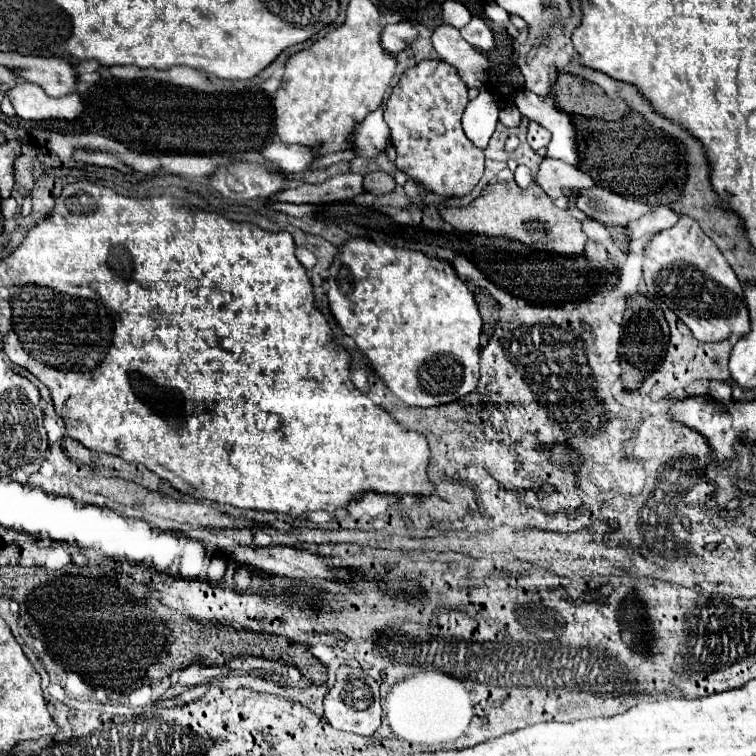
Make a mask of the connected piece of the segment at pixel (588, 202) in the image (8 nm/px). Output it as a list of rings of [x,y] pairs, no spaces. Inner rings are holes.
[[[591,188],[591,190],[579,190],[577,208],[585,212],[589,218],[605,224],[605,226],[625,226],[631,220],[637,220],[651,212],[647,204],[627,200],[619,194],[613,194],[605,188]]]

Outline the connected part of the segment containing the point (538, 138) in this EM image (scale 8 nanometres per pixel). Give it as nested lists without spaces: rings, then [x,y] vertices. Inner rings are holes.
[[[531,122],[531,124],[529,124],[527,142],[531,144],[531,148],[533,148],[533,150],[545,148],[545,146],[549,144],[549,140],[551,140],[551,132],[549,132],[549,130],[541,128],[541,126],[539,126],[539,124],[535,124],[535,122]]]

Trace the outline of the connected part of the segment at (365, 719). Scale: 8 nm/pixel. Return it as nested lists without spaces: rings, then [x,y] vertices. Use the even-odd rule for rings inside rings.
[[[339,666],[335,672],[335,684],[323,700],[325,718],[329,724],[343,732],[355,732],[361,736],[371,736],[381,726],[381,704],[379,704],[379,684],[363,670],[353,666]]]

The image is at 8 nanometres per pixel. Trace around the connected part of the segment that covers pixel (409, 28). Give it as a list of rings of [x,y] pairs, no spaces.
[[[407,20],[393,24],[393,26],[385,26],[383,30],[383,48],[389,50],[391,54],[405,50],[415,40],[417,40],[417,28]]]

